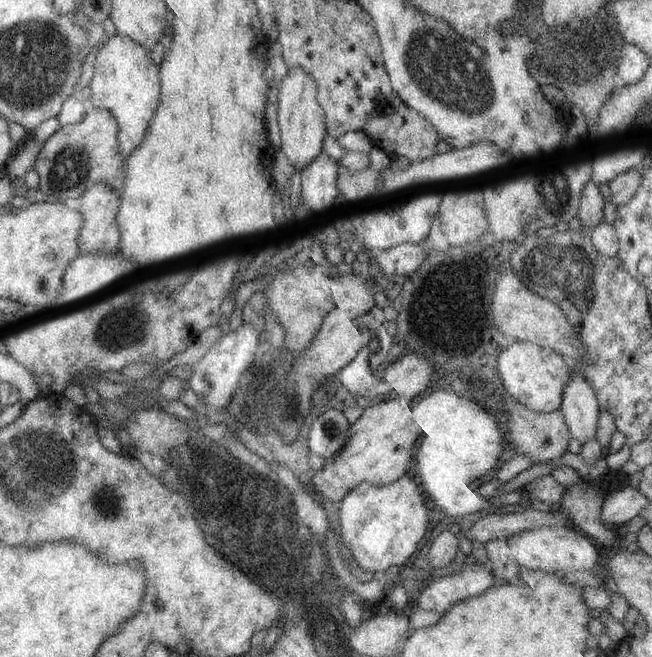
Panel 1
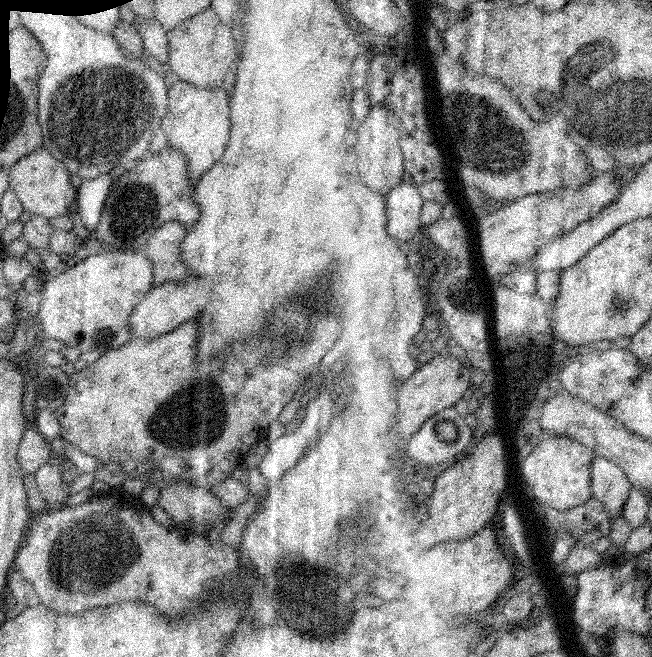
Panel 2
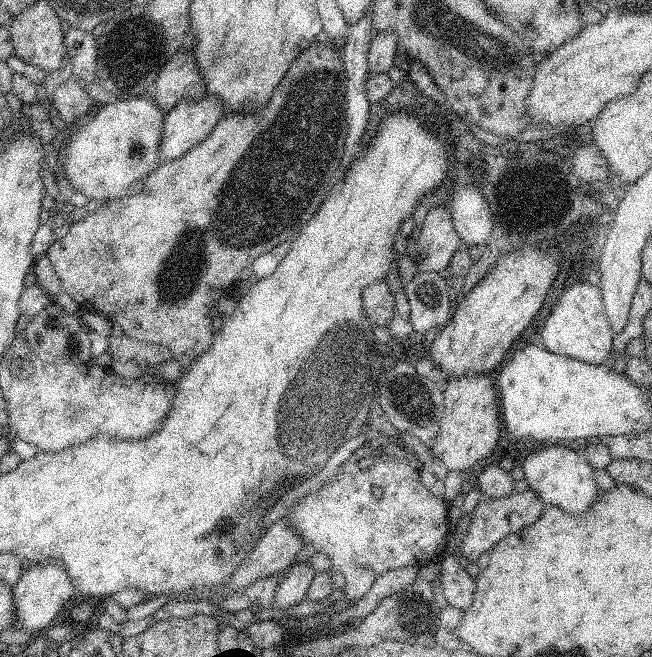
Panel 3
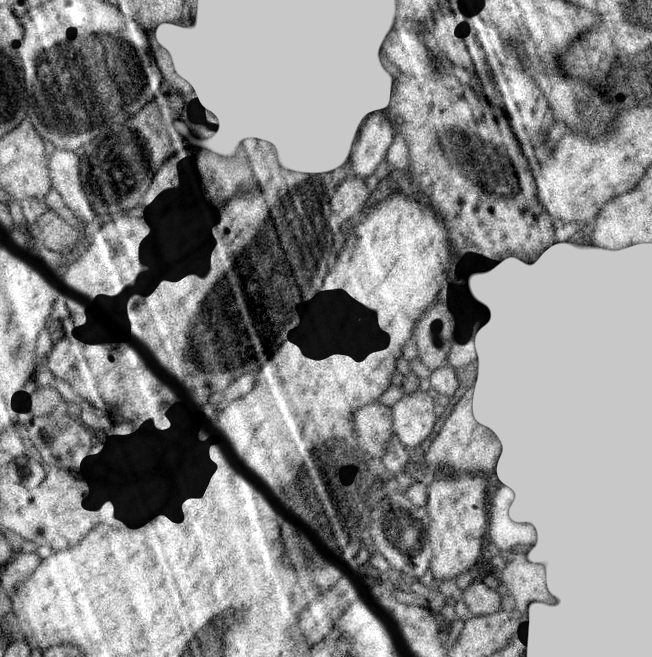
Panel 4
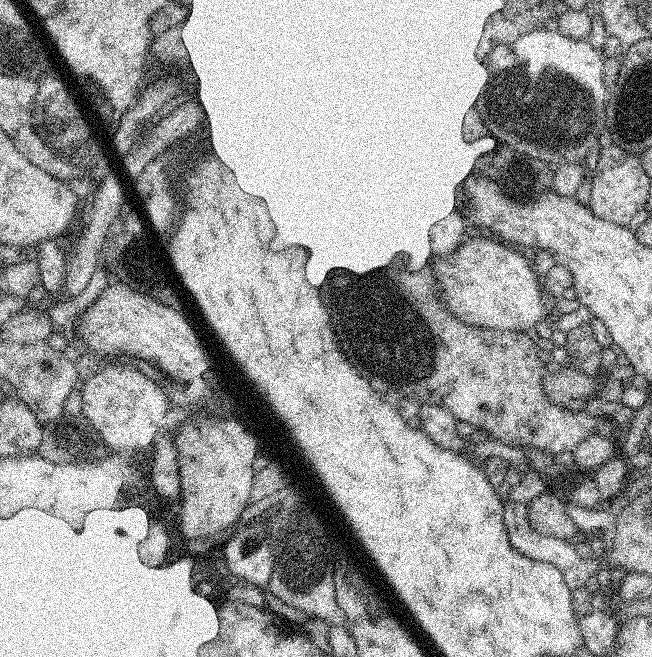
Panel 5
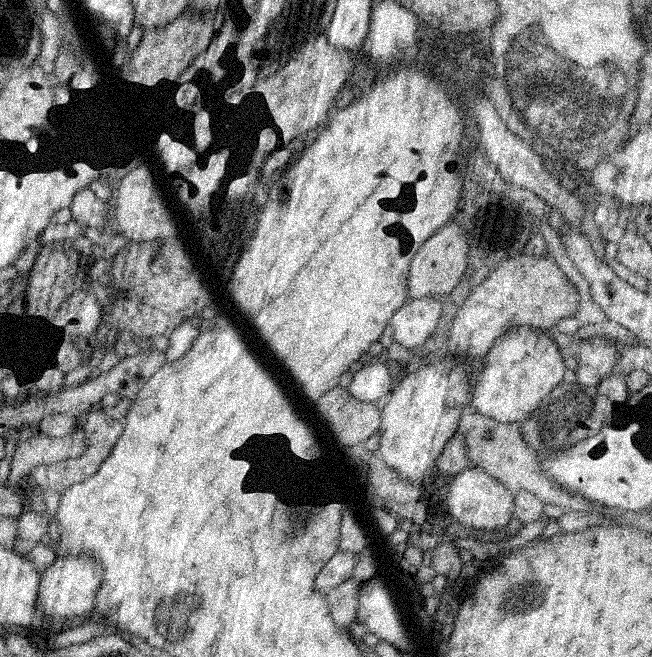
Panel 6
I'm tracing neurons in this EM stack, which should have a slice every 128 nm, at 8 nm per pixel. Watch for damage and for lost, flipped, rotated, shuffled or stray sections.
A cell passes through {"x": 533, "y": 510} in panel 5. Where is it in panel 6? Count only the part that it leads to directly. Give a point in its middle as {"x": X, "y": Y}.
{"x": 41, "y": 450}

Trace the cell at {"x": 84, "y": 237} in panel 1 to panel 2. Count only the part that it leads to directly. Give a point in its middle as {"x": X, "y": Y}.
{"x": 164, "y": 249}

